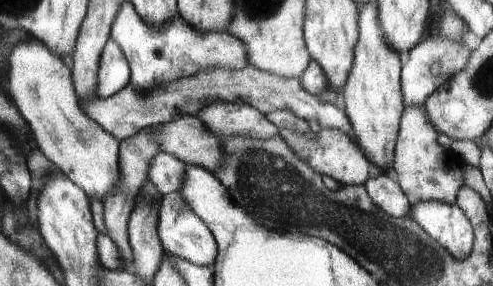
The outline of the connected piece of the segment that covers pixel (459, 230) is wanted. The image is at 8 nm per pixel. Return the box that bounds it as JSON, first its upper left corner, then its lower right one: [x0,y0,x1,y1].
[410,201,472,259]

